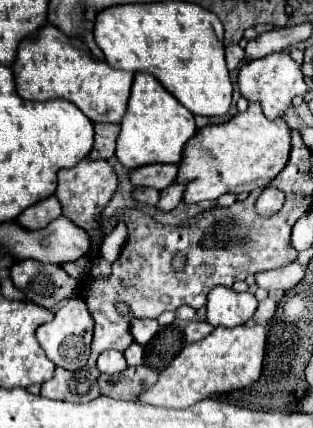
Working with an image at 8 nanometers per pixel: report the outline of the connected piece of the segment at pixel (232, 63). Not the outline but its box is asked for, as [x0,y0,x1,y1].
[226,44,244,70]

